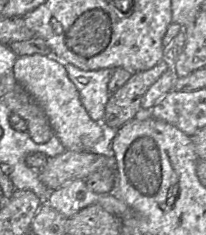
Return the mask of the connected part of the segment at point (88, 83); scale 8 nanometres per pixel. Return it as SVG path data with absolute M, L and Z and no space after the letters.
M64 64L70 80L79 91L81 103L87 113L95 122L101 123L110 97L108 84L115 68L85 71L72 64Z

